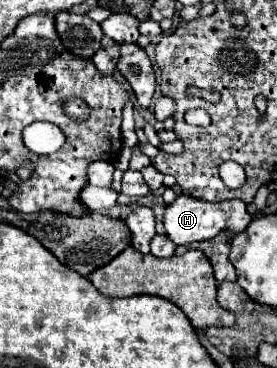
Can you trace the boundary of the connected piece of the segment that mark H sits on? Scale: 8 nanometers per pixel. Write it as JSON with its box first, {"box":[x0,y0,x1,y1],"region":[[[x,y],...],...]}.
{"box":[163,193,251,245],"region":[[[181,193],[177,195],[177,199],[171,203],[171,205],[165,205],[165,213],[163,213],[163,225],[165,225],[165,231],[169,235],[171,241],[175,241],[175,245],[189,245],[189,243],[195,243],[195,241],[207,241],[215,235],[219,235],[221,231],[233,231],[231,235],[235,233],[241,233],[249,223],[251,223],[251,215],[247,211],[247,205],[239,199],[231,199],[231,201],[205,201],[205,199],[195,199],[193,195],[189,193]]]}

